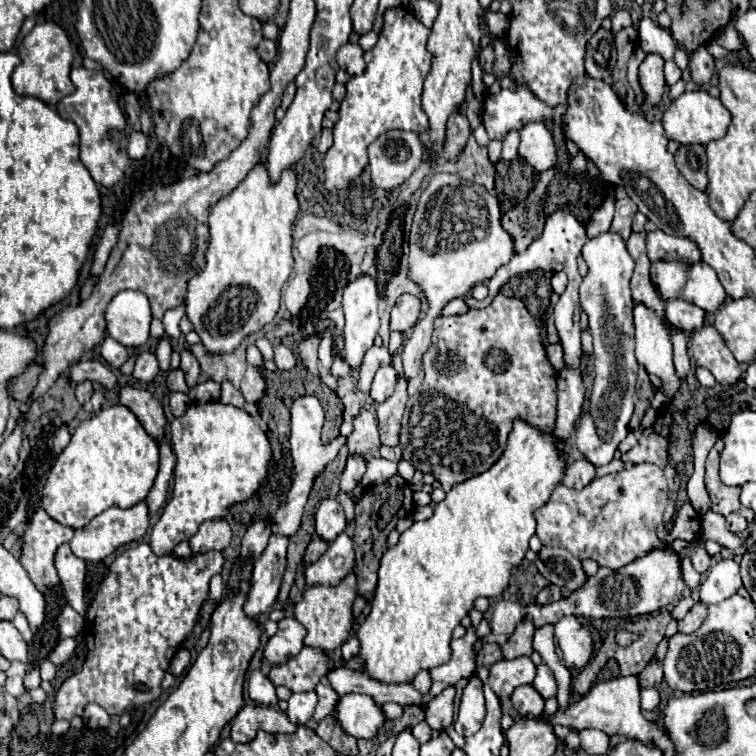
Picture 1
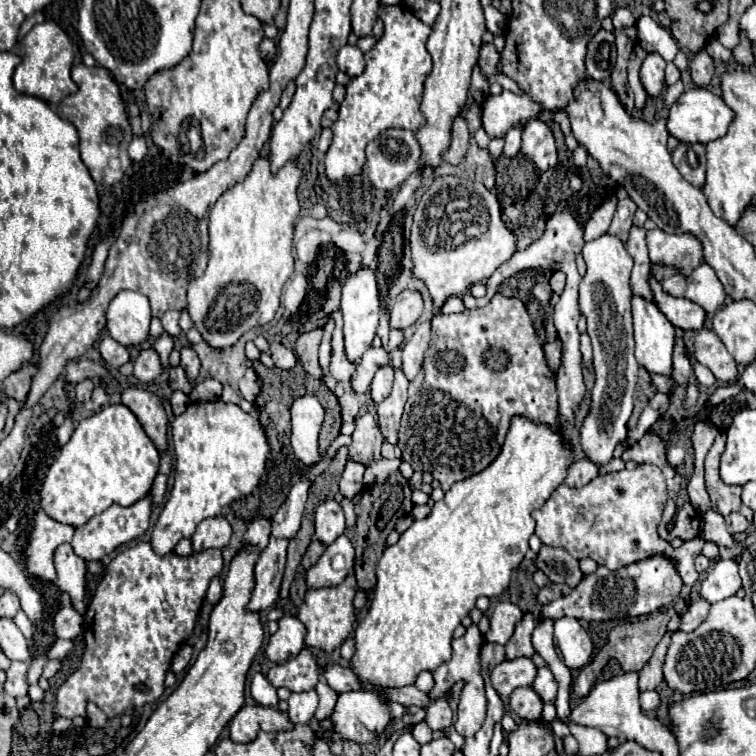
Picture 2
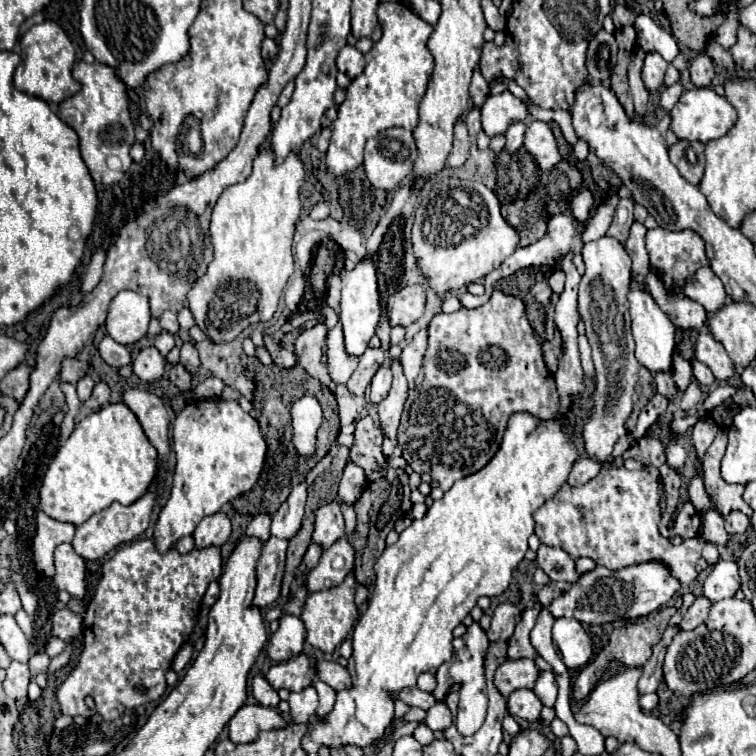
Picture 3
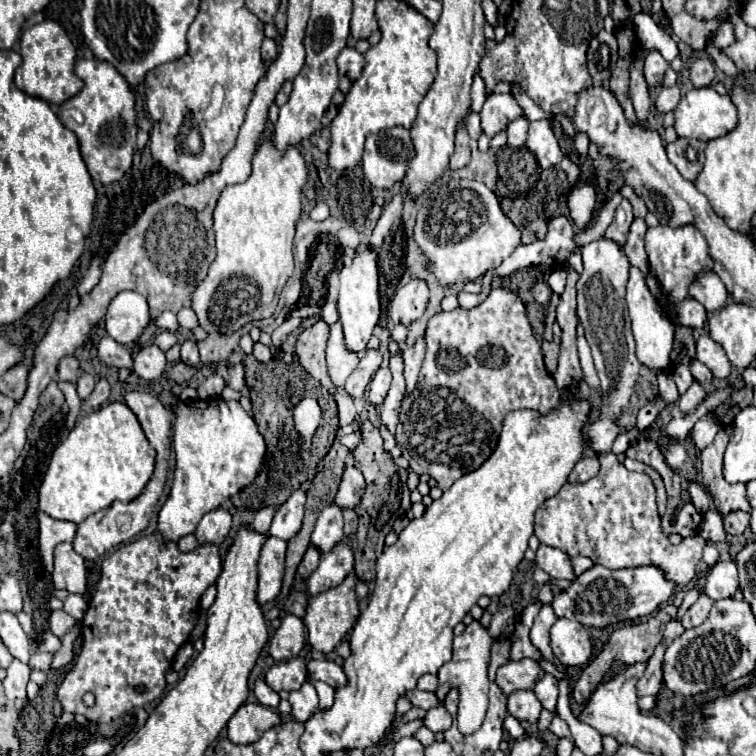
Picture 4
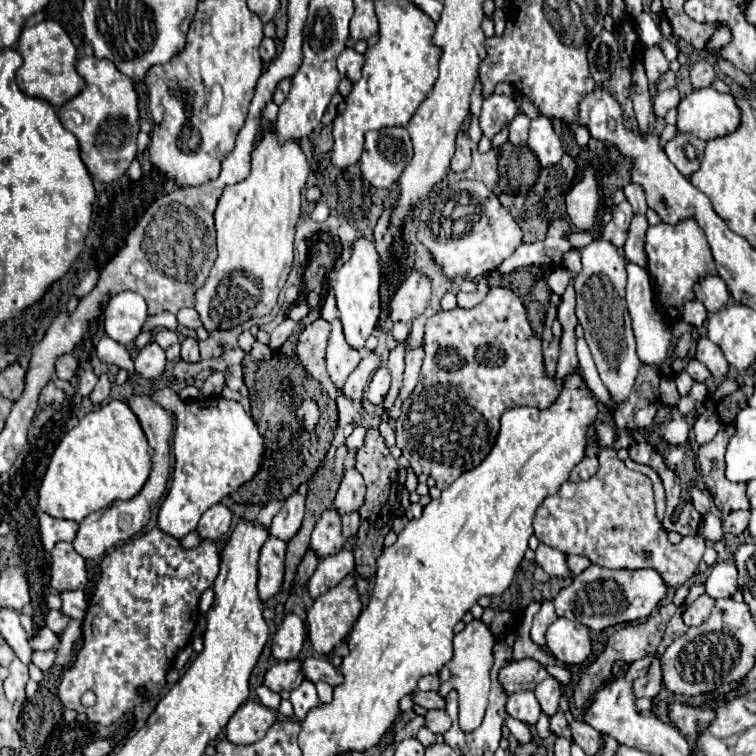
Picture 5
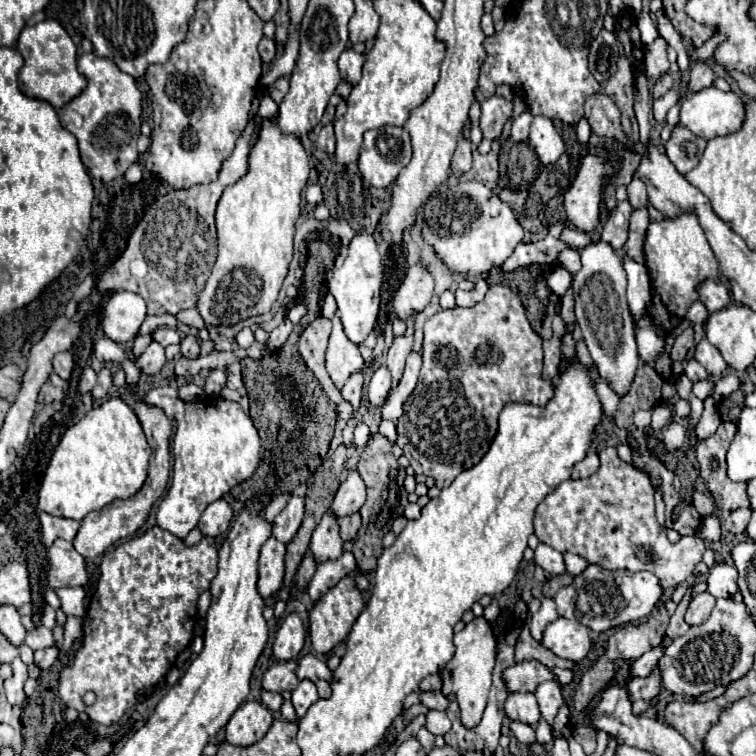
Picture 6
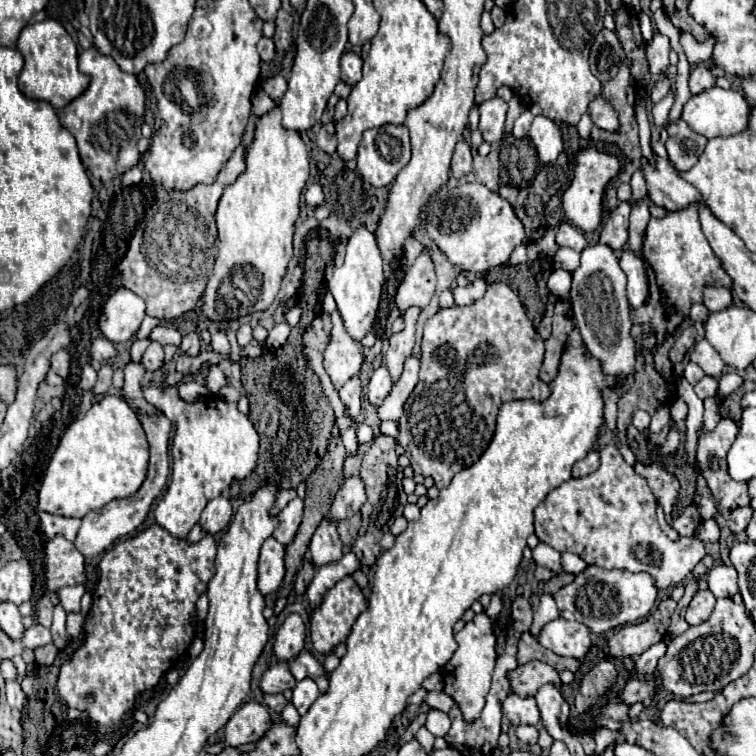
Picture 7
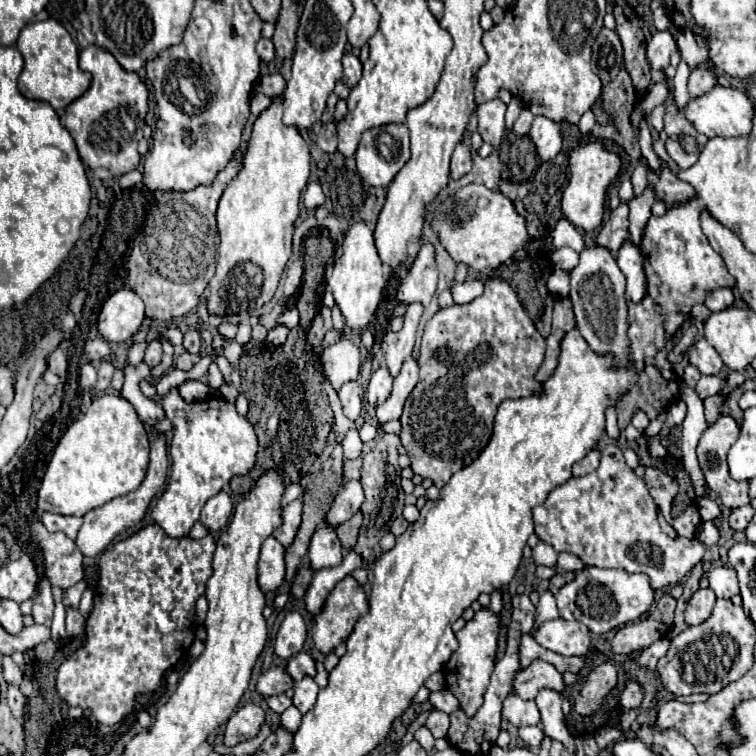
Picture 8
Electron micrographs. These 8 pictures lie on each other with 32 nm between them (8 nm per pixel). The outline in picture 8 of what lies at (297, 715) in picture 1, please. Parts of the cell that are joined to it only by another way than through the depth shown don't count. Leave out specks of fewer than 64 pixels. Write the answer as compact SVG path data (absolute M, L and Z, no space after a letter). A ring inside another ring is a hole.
M304 676L304 680L300 680L296 686L294 686L294 706L306 714L308 710L314 708L316 704L316 696L318 696L318 684L310 678L310 676Z

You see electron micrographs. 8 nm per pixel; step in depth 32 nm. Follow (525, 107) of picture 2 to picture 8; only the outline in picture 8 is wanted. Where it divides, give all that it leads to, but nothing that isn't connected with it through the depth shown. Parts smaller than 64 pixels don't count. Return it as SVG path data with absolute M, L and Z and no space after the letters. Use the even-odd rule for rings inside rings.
M494 98L490 102L484 102L476 108L478 116L478 132L484 138L486 144L498 148L504 138L504 112L506 104L500 98Z

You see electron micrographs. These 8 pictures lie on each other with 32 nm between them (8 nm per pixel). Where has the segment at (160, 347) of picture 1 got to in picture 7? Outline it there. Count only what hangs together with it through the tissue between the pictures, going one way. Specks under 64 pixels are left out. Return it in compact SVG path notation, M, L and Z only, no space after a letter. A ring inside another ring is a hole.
M168 324L156 326L156 328L150 332L148 338L150 338L150 340L156 340L156 342L160 342L160 344L174 344L174 346L180 346L180 342L182 342L180 332L178 332L174 326L168 326Z

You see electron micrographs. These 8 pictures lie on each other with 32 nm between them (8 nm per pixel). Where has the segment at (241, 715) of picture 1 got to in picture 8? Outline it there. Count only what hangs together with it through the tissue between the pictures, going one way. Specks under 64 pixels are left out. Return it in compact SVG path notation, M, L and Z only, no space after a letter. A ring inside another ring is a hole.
M246 704L238 708L224 730L224 744L226 746L236 746L238 742L250 740L258 734L260 726L264 722L264 710L256 704Z

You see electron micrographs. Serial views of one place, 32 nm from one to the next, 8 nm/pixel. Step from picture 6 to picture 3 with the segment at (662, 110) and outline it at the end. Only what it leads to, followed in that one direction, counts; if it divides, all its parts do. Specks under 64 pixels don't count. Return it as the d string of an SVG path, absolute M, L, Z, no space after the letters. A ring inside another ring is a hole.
M680 82L674 84L674 86L664 88L662 94L660 94L660 102L658 102L660 108L666 110L666 112L670 112L670 110L676 106L676 100L680 98L680 94L682 94L682 84L680 84Z

